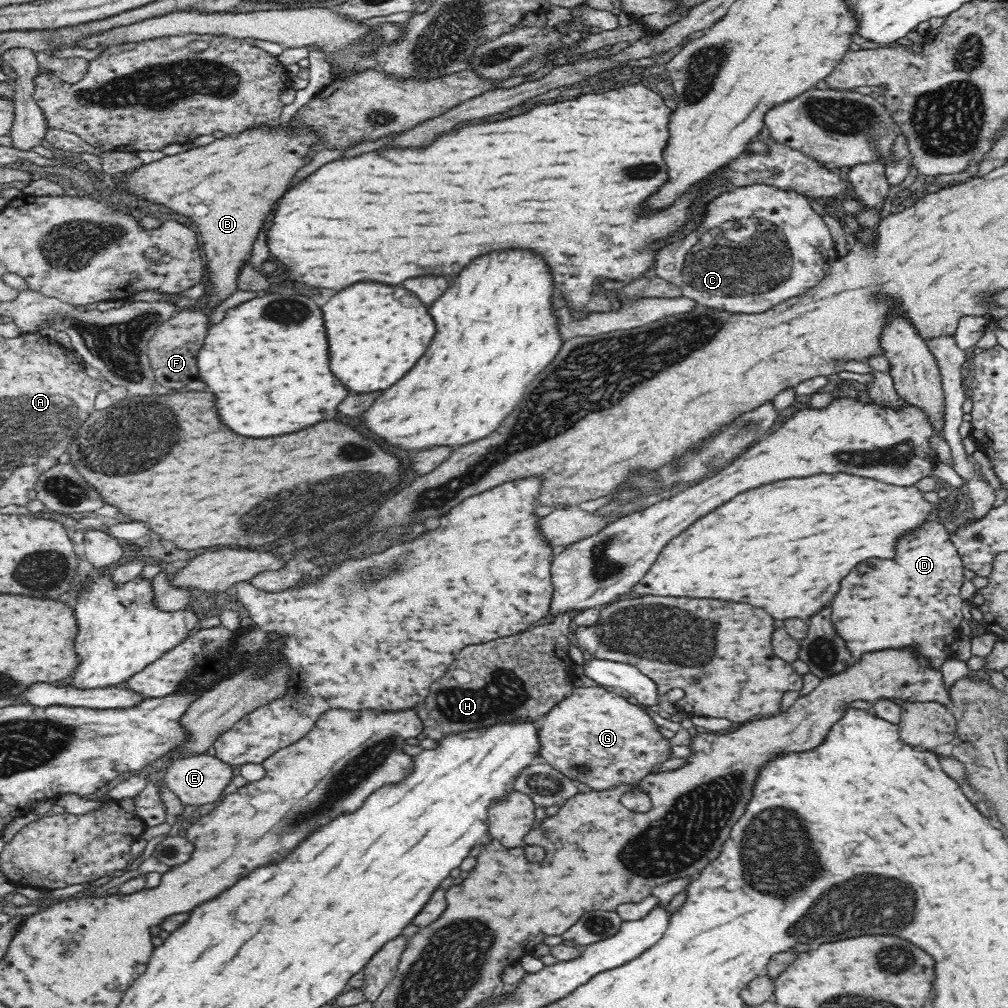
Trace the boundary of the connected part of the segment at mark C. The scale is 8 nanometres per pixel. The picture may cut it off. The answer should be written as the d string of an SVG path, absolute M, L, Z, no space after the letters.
M764 184L742 186L726 192L708 204L708 214L692 234L658 252L654 274L676 285L682 295L695 300L700 306L734 314L760 314L780 302L800 296L824 280L840 259L829 229L812 210L808 200L796 191L784 192Z

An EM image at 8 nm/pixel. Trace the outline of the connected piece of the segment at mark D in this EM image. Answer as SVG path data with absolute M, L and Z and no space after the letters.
M926 521L924 526L918 528L916 534L900 538L900 542L896 544L896 558L892 560L872 558L856 566L856 570L844 578L840 592L830 604L831 623L857 661L862 658L862 654L868 652L910 647L930 659L929 668L941 670L942 664L953 657L951 644L960 634L959 624L963 619L960 611L962 582L964 582L963 562L957 548L952 544L948 531L937 521Z

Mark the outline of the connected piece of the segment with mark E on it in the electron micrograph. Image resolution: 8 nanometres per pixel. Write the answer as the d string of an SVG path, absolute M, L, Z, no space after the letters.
M194 755L186 758L175 758L166 769L164 782L167 787L182 801L184 806L210 806L216 802L222 791L232 780L232 766L222 762L216 755Z

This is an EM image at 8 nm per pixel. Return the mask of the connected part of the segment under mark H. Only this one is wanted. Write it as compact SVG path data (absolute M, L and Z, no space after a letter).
M566 611L555 616L555 619L552 622L541 621L538 624L535 624L531 628L526 629L525 631L519 632L518 634L502 637L493 641L488 641L485 643L468 645L465 646L458 654L454 655L452 664L445 671L444 677L438 679L432 686L430 686L429 696L426 696L426 699L423 703L419 703L416 708L418 708L418 719L422 721L423 729L422 734L426 736L426 739L432 739L434 741L440 741L442 738L446 738L448 734L454 734L455 732L464 732L467 730L474 730L482 727L489 727L496 723L509 723L510 721L527 721L530 719L532 722L540 722L546 714L552 710L557 703L565 700L569 695L572 695L574 687L574 676L580 671L576 669L573 665L570 655L568 655L568 634L570 634L570 628L573 621L574 611Z

